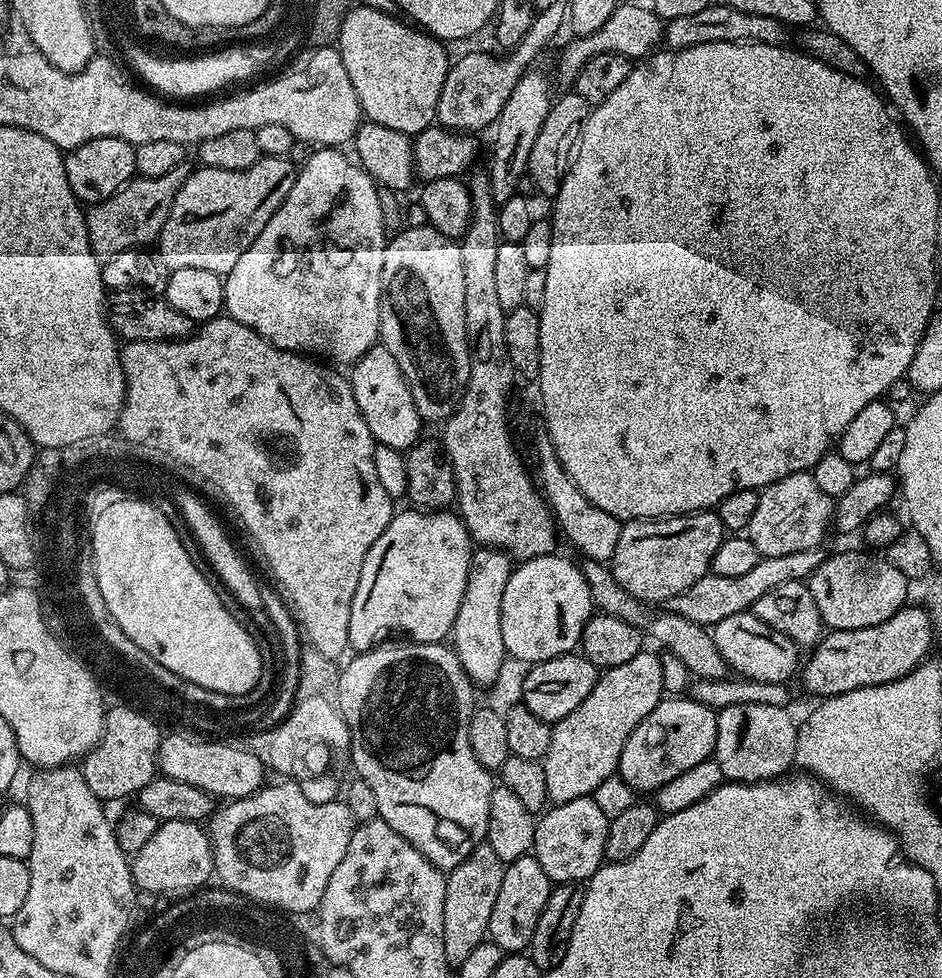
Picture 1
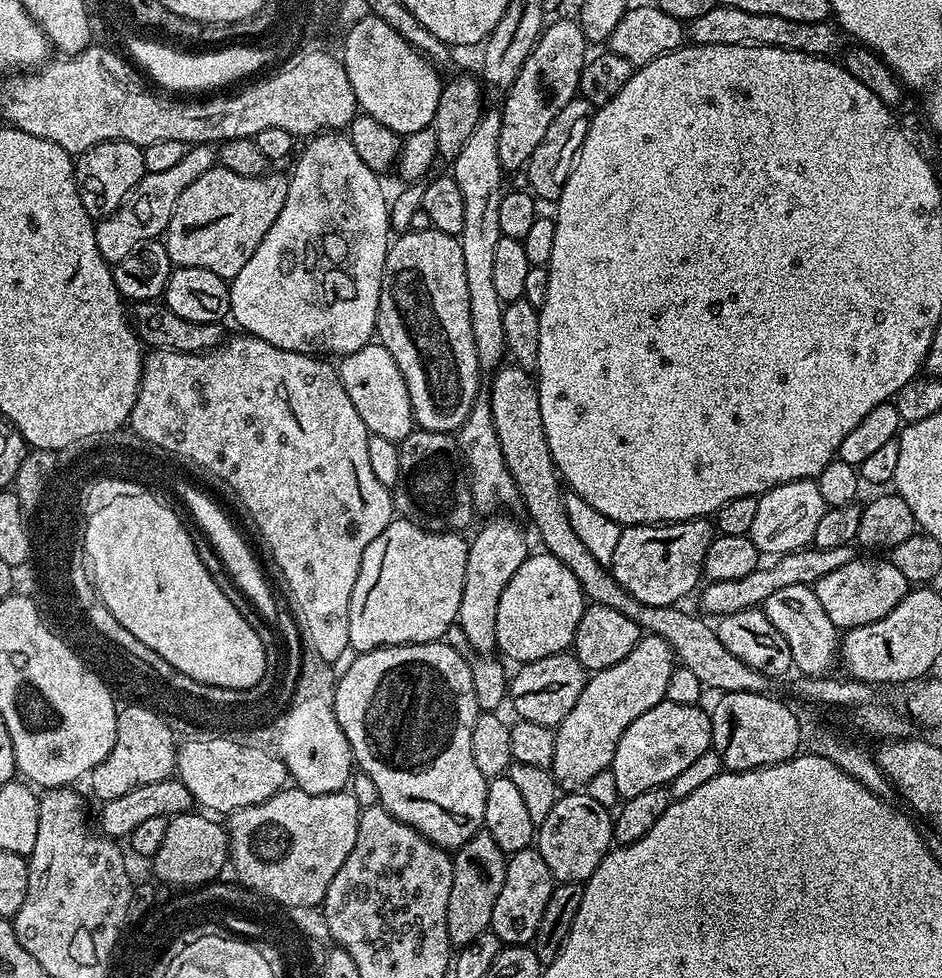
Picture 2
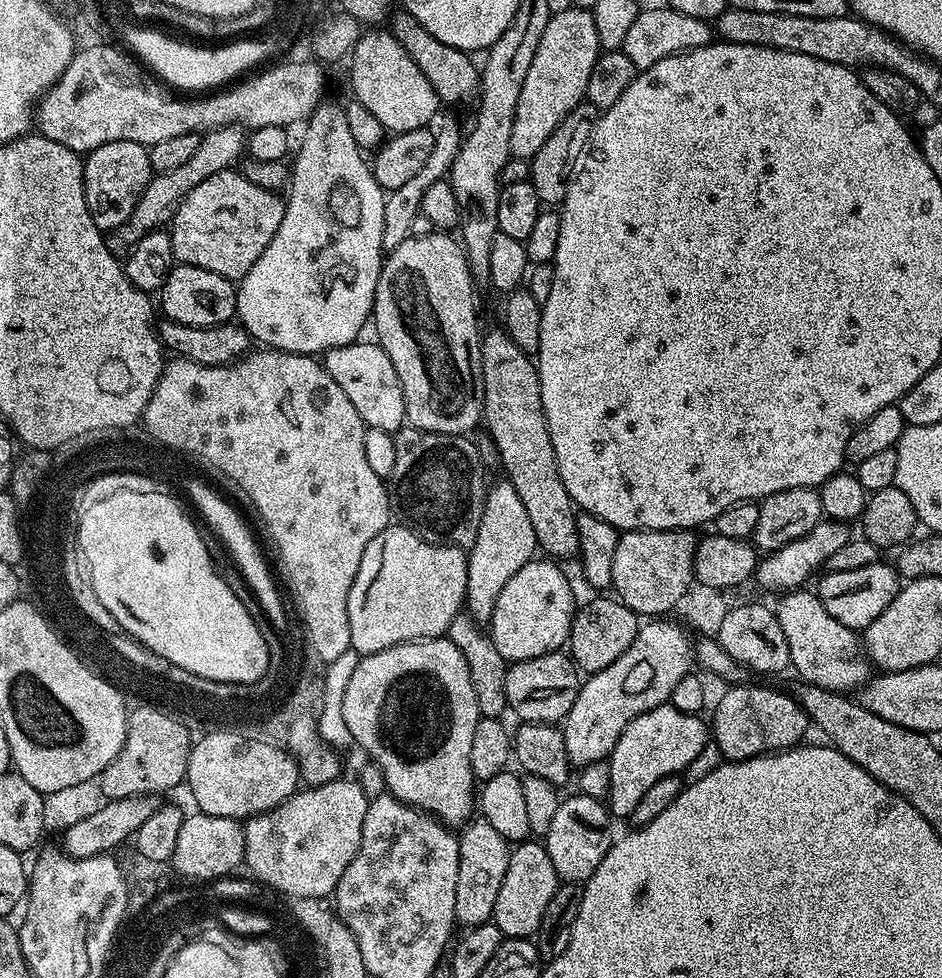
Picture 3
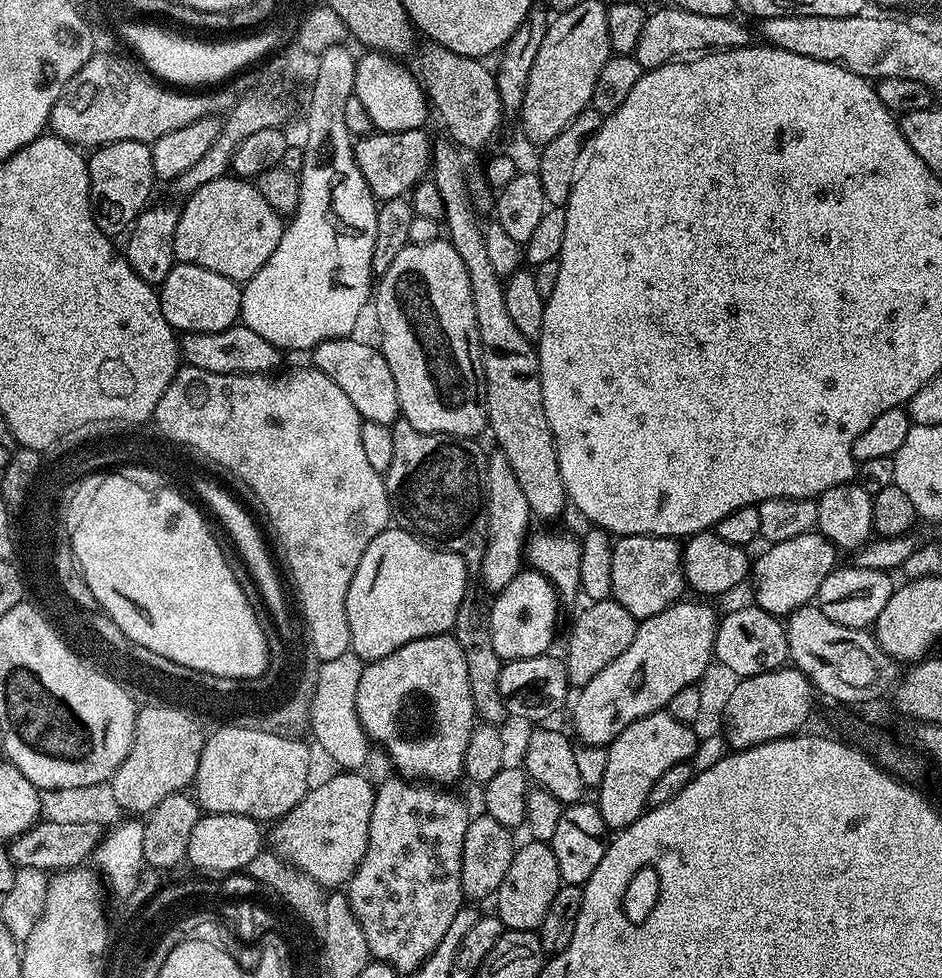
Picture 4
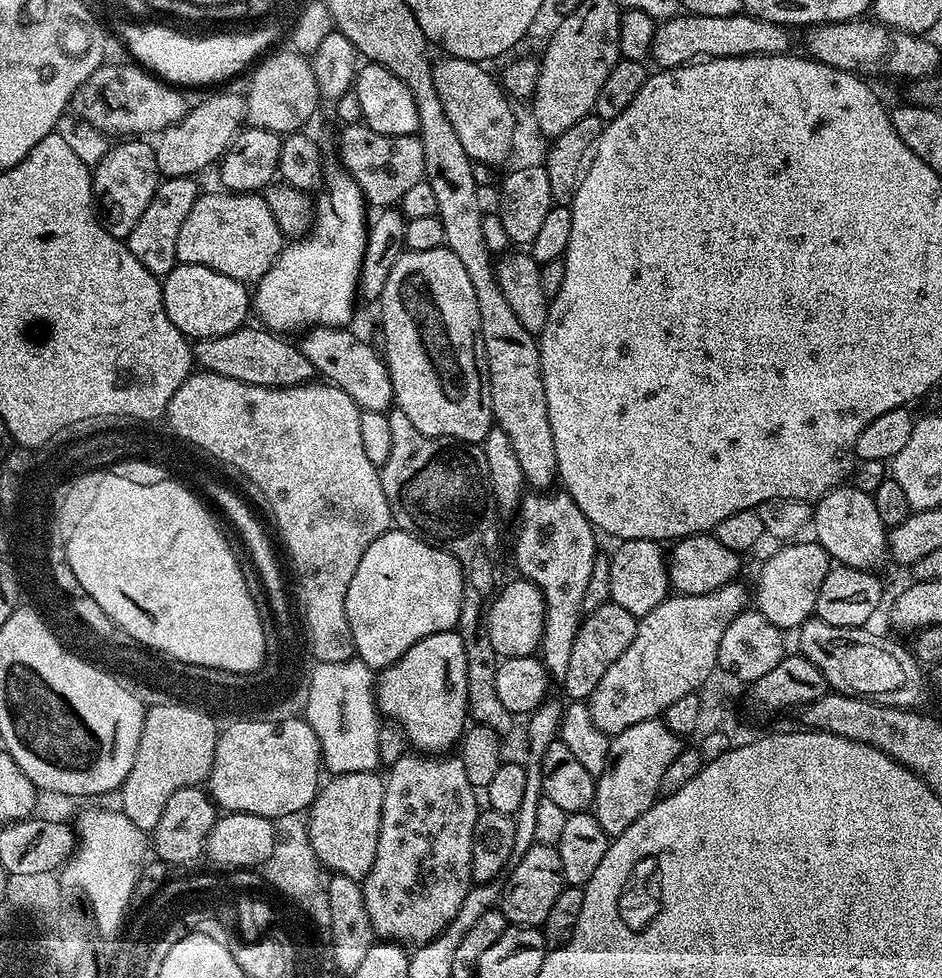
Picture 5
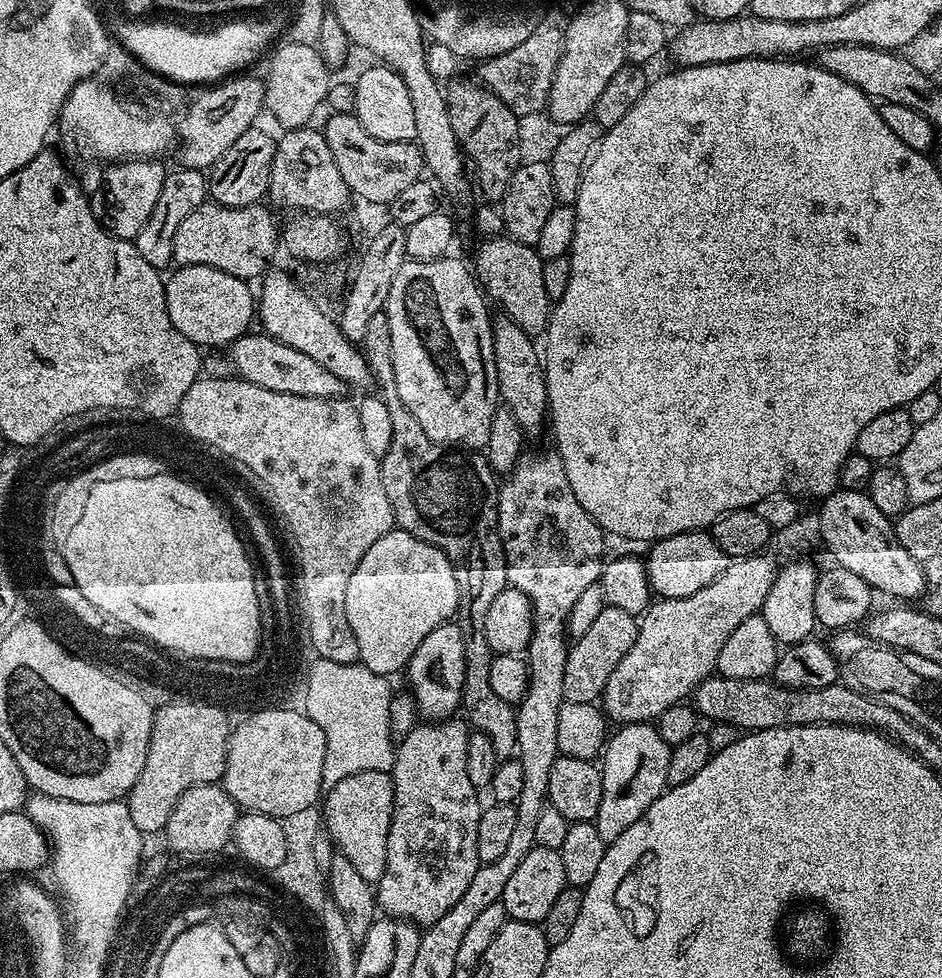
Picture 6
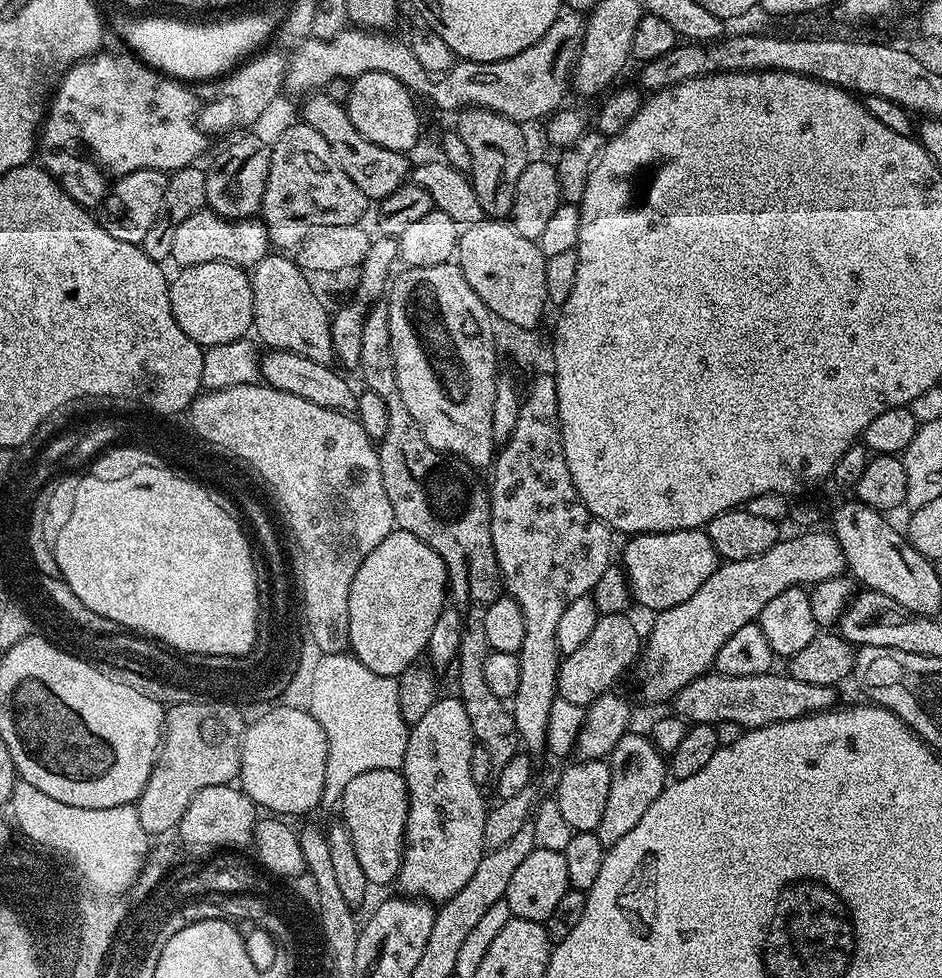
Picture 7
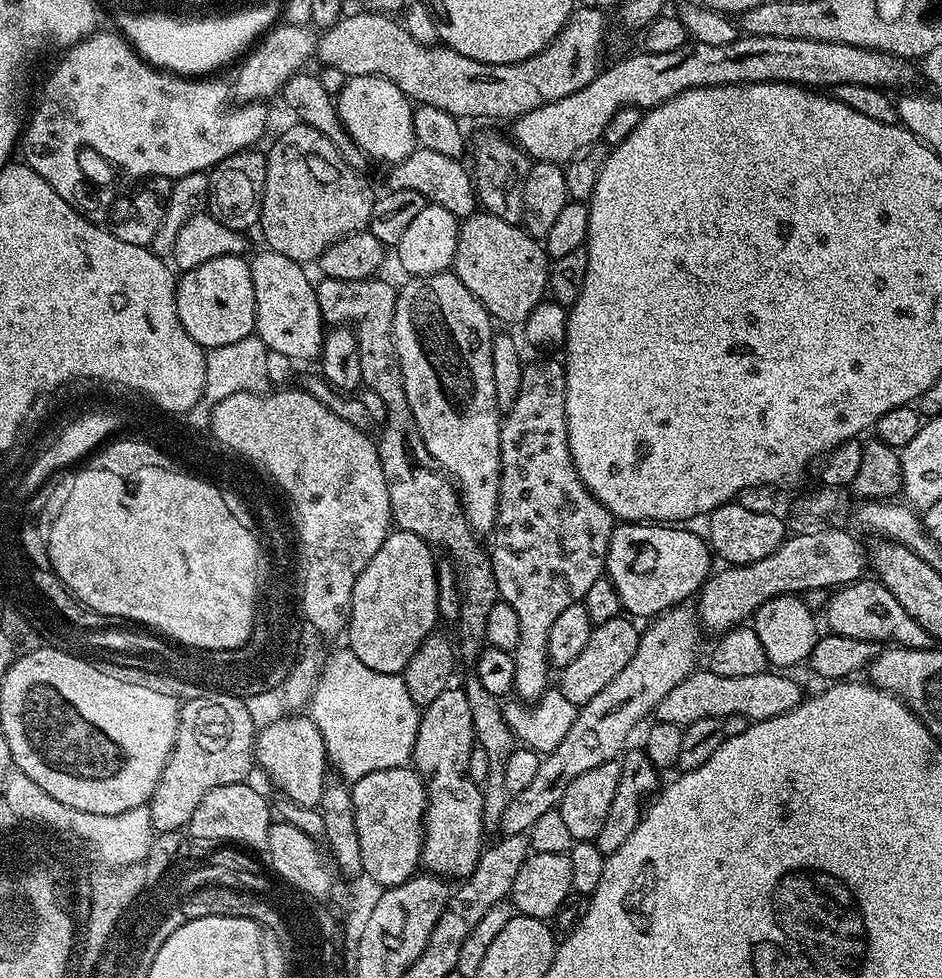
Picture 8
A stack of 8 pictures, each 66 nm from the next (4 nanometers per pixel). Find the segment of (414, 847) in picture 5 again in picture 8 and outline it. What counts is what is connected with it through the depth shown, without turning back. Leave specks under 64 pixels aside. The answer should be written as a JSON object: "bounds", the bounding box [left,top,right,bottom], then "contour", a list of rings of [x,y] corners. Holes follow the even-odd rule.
{"bounds":[411,686,486,878],"contour":[[[449,686],[434,698],[434,702],[423,705],[418,734],[414,738],[411,763],[424,780],[426,803],[424,806],[424,845],[420,851],[420,862],[425,873],[445,878],[463,878],[478,866],[480,853],[486,847],[484,826],[484,794],[481,785],[470,778],[470,754],[477,747],[474,722],[470,718],[470,702],[466,702],[463,687]]]}

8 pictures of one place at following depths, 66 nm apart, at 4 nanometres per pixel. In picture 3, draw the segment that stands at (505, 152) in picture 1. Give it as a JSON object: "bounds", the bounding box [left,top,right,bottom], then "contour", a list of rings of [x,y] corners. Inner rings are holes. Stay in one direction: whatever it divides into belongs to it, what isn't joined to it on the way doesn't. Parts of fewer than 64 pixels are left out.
{"bounds":[510,6,601,161],"contour":[[[573,6],[551,14],[531,59],[526,82],[522,82],[522,94],[518,94],[518,106],[514,106],[514,122],[510,126],[510,150],[512,156],[531,161],[542,150],[542,142],[558,130],[562,118],[578,105],[585,103],[586,82],[590,82],[590,70],[601,54],[598,29],[587,7]]]}

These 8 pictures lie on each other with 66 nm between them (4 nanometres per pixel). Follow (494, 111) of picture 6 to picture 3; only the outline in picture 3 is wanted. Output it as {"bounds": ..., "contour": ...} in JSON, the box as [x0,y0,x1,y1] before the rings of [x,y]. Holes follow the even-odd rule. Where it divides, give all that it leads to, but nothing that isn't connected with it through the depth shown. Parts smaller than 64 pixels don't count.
{"bounds":[391,10,480,106],"contour":[[[396,10],[391,13],[391,20],[392,37],[400,43],[402,50],[406,50],[406,54],[410,54],[410,58],[414,58],[418,70],[426,74],[426,82],[434,86],[441,105],[456,106],[452,104],[464,104],[467,100],[477,99],[480,91],[480,68],[472,61],[475,59],[469,53],[454,46],[446,46],[446,42],[438,42],[438,38],[434,38],[434,34],[430,34],[430,30],[426,30],[426,26],[422,26],[422,22],[414,18],[414,14]]]}

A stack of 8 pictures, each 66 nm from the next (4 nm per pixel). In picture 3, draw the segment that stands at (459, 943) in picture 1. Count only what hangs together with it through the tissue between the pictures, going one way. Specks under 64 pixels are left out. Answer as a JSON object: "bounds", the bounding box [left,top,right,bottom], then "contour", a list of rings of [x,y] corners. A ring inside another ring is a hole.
{"bounds":[454,818,510,929],"contour":[[[483,818],[465,823],[462,831],[458,836],[460,853],[458,890],[454,894],[454,914],[457,925],[469,929],[489,923],[492,919],[494,902],[498,902],[498,889],[502,886],[502,878],[506,878],[510,844],[502,838],[502,834],[498,834],[498,830],[494,830],[494,826],[490,826],[490,822],[486,822]]]}

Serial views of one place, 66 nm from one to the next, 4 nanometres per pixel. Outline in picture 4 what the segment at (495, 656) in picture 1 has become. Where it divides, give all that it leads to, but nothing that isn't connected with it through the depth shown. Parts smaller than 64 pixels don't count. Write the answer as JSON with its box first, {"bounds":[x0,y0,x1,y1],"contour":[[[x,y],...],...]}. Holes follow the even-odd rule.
{"bounds":[479,450,533,594],"contour":[[[499,450],[488,456],[484,496],[488,499],[488,541],[479,553],[480,580],[492,594],[501,592],[526,564],[526,545],[530,539],[528,520],[533,519],[530,506],[526,506],[526,494],[518,486],[518,477],[513,467]]]}

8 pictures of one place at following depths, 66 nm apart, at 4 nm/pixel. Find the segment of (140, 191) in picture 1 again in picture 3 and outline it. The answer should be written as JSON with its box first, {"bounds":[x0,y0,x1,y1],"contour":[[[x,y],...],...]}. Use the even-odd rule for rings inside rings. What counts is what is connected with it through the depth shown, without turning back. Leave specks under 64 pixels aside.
{"bounds":[107,124,246,254],"contour":[[[228,124],[224,128],[216,128],[213,132],[203,133],[200,136],[198,150],[194,150],[194,155],[184,165],[178,166],[178,170],[166,170],[153,175],[146,190],[142,190],[128,219],[107,237],[108,249],[117,254],[127,253],[128,249],[138,242],[138,238],[142,238],[148,232],[163,229],[171,221],[172,215],[186,198],[186,194],[194,190],[194,186],[206,182],[206,178],[211,178],[213,174],[229,171],[235,165],[232,163],[236,159],[239,161],[245,152],[246,132],[239,124]]]}

